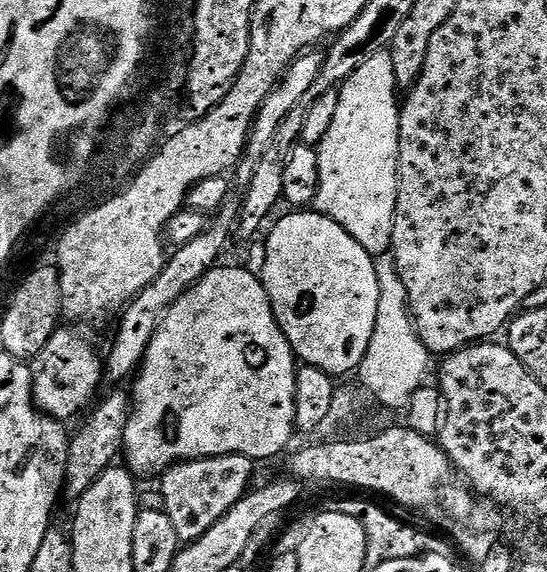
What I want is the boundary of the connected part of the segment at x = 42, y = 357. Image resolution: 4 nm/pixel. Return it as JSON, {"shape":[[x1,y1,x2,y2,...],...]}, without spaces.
{"shape":[[62,326,30,362,32,369,32,397,36,408,61,422,76,417,95,401,98,388,103,385,103,359,77,329]]}

